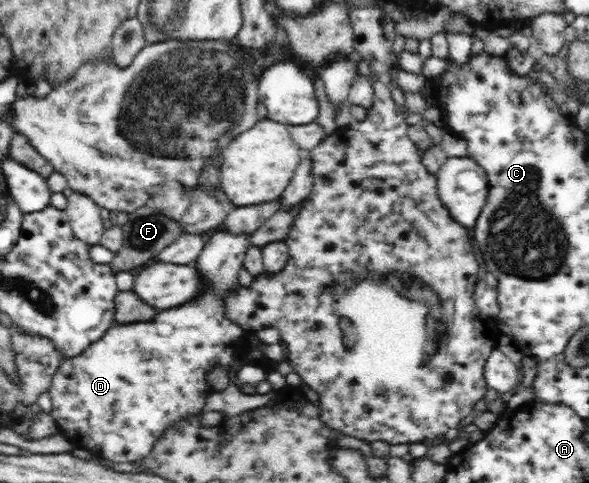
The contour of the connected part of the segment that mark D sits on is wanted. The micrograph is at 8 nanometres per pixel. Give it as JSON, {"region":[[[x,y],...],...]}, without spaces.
{"region":[[[224,229],[207,240],[194,264],[206,282],[206,291],[193,302],[158,312],[151,320],[129,324],[115,324],[98,340],[90,344],[79,356],[68,357],[60,363],[49,388],[53,408],[50,413],[59,432],[74,449],[89,451],[95,458],[108,462],[135,463],[152,453],[157,440],[174,423],[190,415],[199,415],[206,398],[213,392],[207,384],[212,367],[227,367],[235,356],[247,356],[248,332],[225,317],[223,296],[235,290],[237,274],[250,243],[248,232],[234,235]]]}

